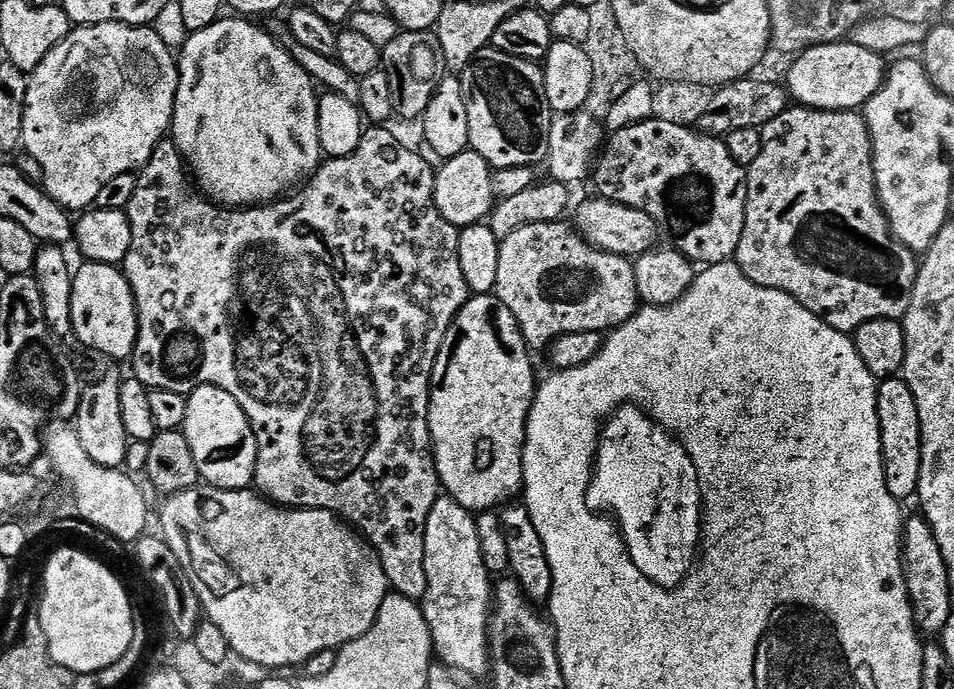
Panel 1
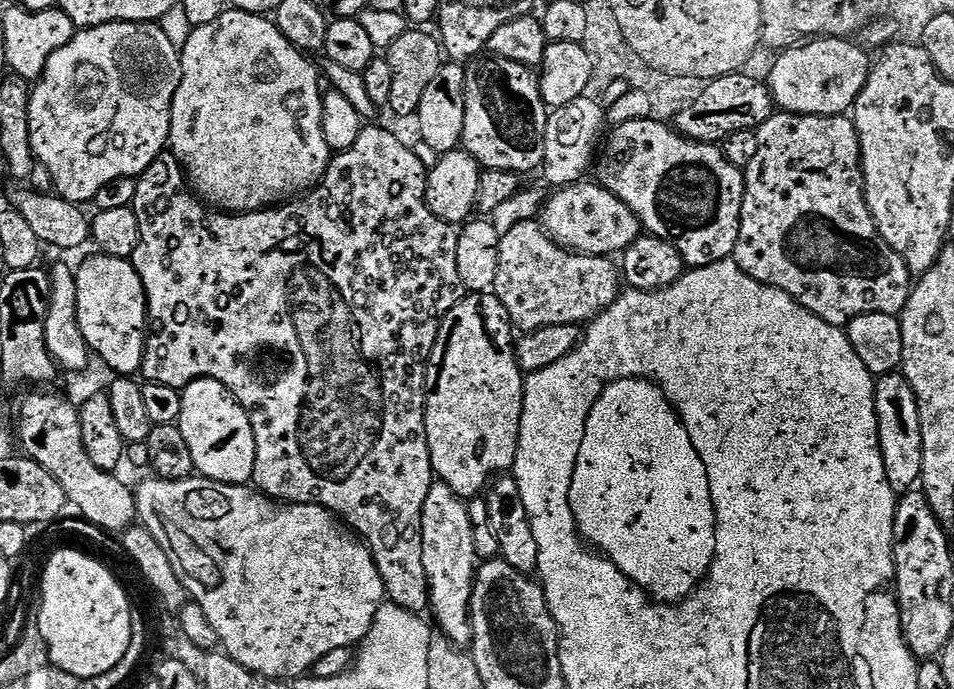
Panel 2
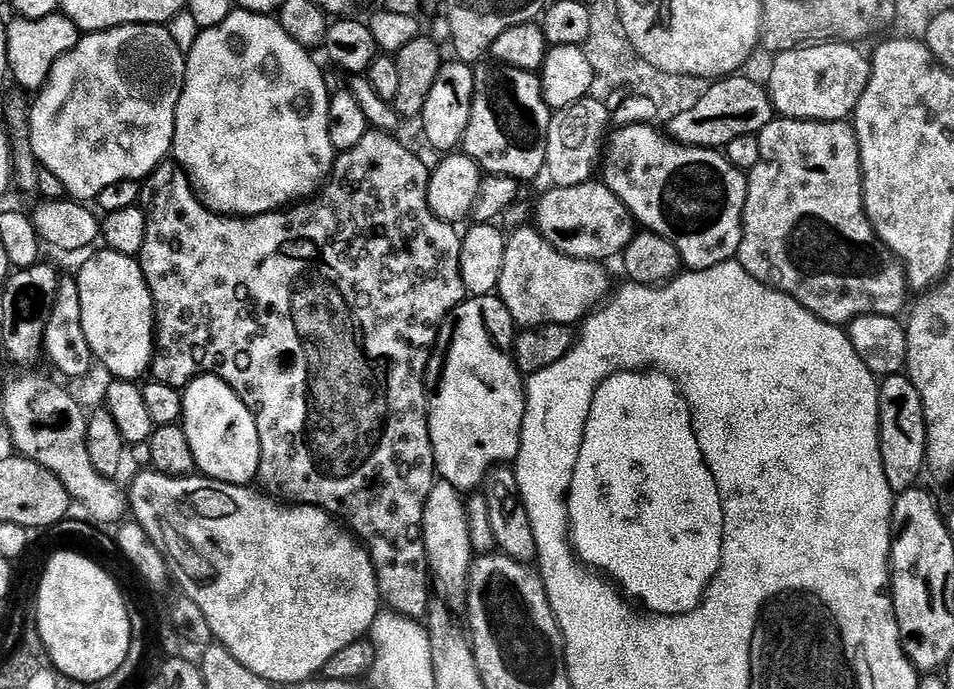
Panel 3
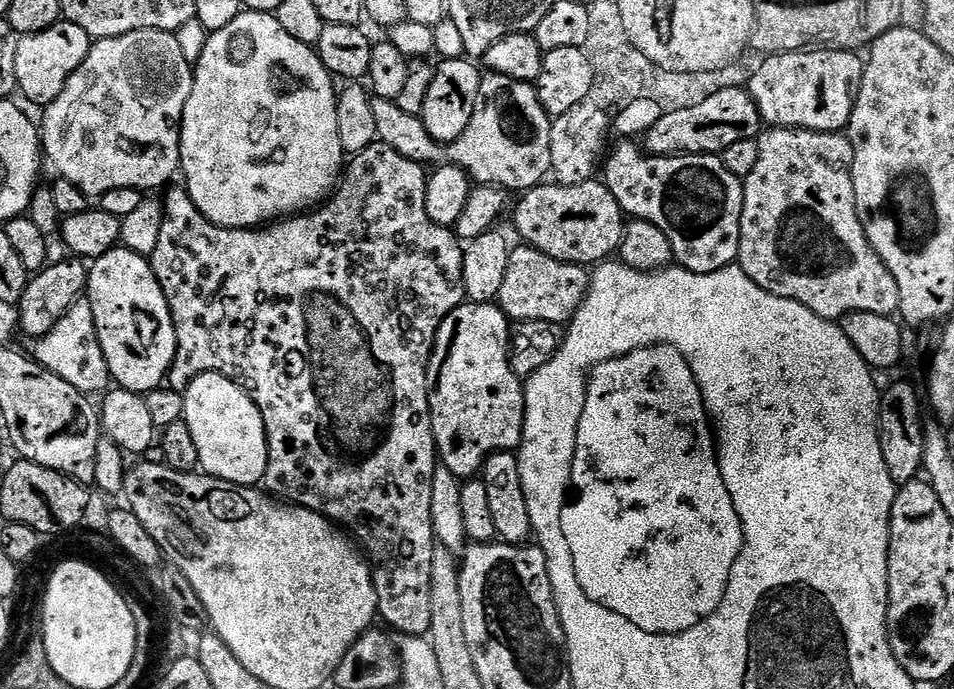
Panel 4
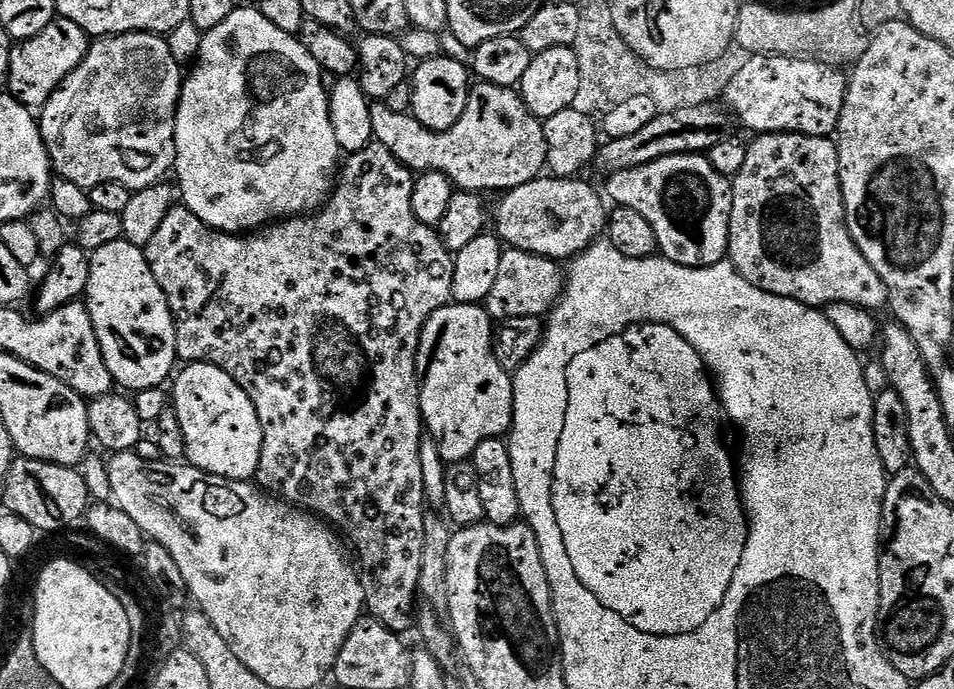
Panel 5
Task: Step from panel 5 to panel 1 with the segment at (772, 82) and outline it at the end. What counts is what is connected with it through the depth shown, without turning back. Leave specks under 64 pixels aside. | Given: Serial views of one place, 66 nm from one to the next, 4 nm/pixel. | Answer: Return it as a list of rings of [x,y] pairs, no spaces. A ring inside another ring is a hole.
[[[851,42],[819,44],[817,48],[807,48],[792,60],[790,70],[786,74],[786,87],[789,97],[797,105],[805,108],[817,108],[823,112],[851,112],[863,109],[868,99],[884,85],[886,75],[885,57],[874,50],[866,50],[863,46]]]

